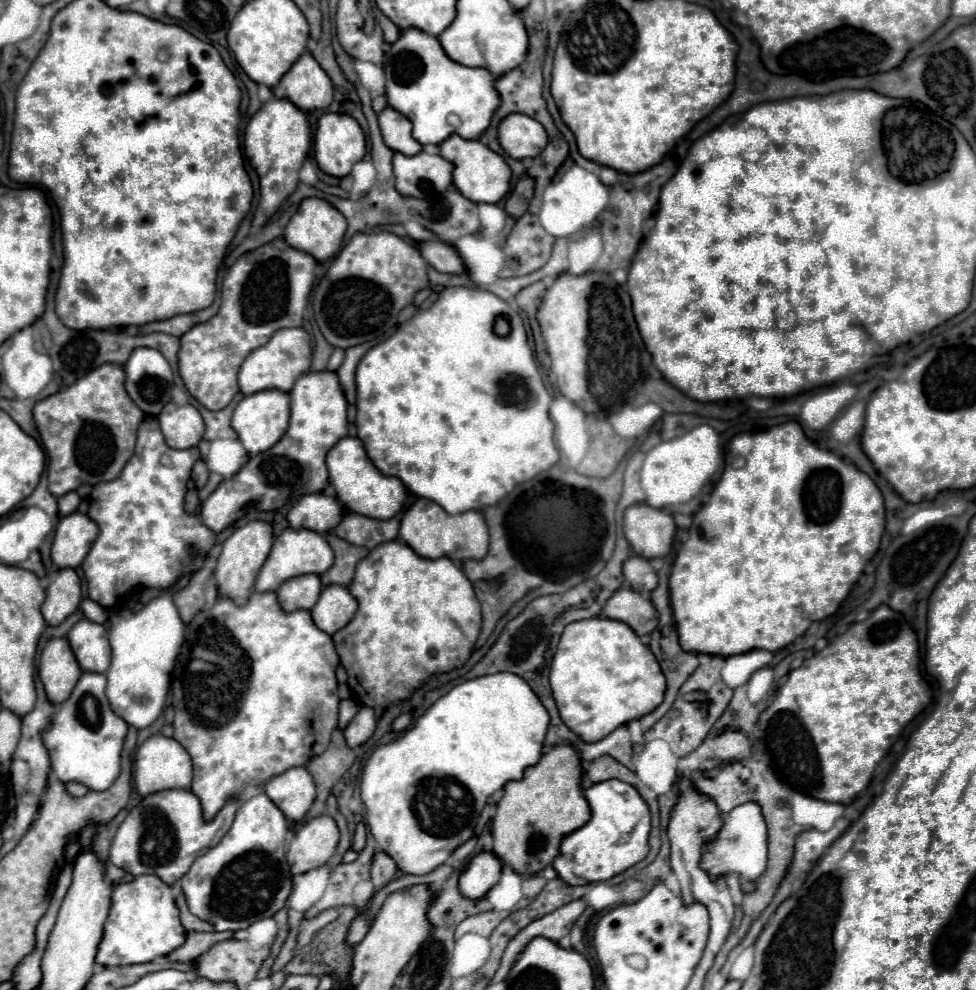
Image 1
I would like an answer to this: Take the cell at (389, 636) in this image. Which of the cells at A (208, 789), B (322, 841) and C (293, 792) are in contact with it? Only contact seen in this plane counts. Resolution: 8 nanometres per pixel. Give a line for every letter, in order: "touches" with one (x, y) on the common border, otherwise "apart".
A: touches (335, 649)
B: apart
C: apart

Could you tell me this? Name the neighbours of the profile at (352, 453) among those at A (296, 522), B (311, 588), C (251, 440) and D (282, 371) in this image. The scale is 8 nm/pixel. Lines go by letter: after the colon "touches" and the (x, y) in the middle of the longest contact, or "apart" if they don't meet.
A: touches (339, 503)
B: apart
C: apart
D: apart

